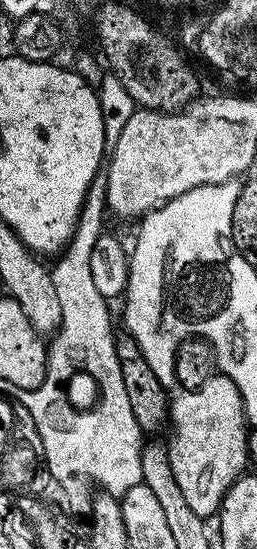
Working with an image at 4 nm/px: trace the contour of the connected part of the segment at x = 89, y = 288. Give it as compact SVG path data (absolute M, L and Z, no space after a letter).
M98 177L89 186L71 241L66 245L65 250L56 256L54 263L57 264L52 264L51 267L63 315L61 327L51 336L51 342L47 347L47 374L45 385L40 388L39 394L45 397L47 409L57 411L59 419L69 419L69 415L75 414L78 409L87 412L90 423L81 426L81 432L71 431L69 447L73 447L73 451L85 451L85 463L89 467L92 482L101 486L98 488L120 497L127 489L131 489L139 482L143 432L140 425L136 423L130 402L122 394L123 376L120 372L119 357L116 356L115 330L113 331L113 323L109 320L111 303L103 297L103 293L99 293L99 288L96 287L91 274L91 252L95 250L95 241L99 241L99 237L103 234L104 227L101 226L105 223L105 215L107 216L105 181L104 178Z

